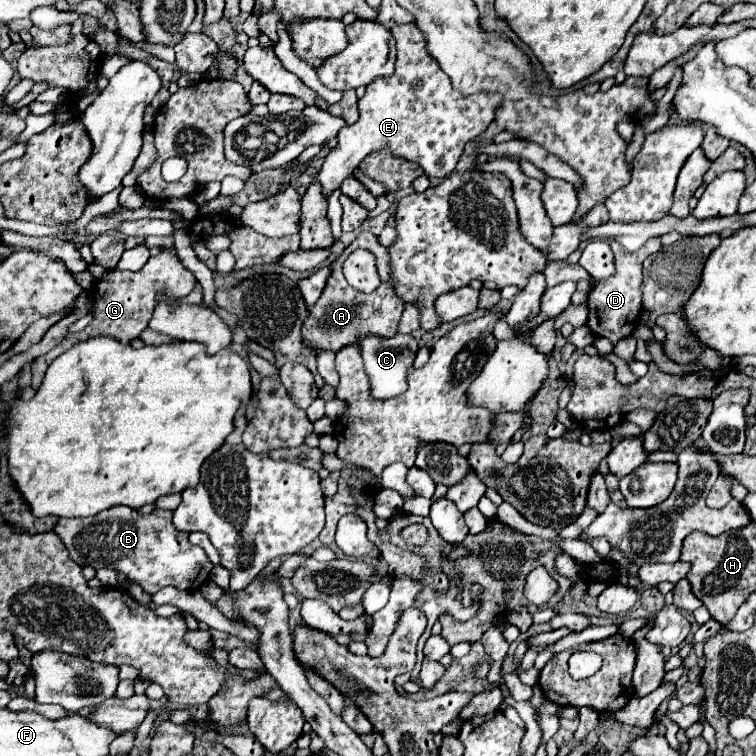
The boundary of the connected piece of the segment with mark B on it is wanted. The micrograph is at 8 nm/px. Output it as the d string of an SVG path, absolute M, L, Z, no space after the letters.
M112 506L90 518L58 518L54 532L66 544L76 564L88 564L96 570L114 568L136 580L148 594L156 594L164 586L196 590L208 580L214 568L206 552L200 546L192 546L186 532L174 528L170 510L140 514L128 506Z

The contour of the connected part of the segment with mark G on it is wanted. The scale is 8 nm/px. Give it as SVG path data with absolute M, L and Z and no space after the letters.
M168 248L160 250L160 254L150 256L150 260L144 264L142 270L138 272L122 272L122 270L108 270L104 274L104 278L100 278L94 286L94 300L92 300L92 314L94 320L78 334L68 334L54 350L50 350L48 354L36 358L32 362L32 388L38 390L42 384L42 378L46 374L46 368L66 350L70 350L74 344L84 342L92 336L112 336L116 338L120 344L130 344L130 340L138 338L140 332L148 326L154 306L156 306L156 292L166 292L172 298L180 298L192 292L192 288L196 286L196 276L192 270L188 270L182 260L170 252Z

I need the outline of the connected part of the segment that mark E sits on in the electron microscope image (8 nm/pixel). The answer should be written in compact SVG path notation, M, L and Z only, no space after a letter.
M414 22L392 26L392 36L396 38L398 50L394 74L376 78L366 86L366 94L358 100L358 122L338 134L338 146L330 150L318 174L324 196L330 196L370 152L382 148L388 148L392 156L418 162L428 178L446 178L456 168L466 142L482 134L494 120L500 96L488 96L484 92L460 96L440 64L428 54L424 36Z

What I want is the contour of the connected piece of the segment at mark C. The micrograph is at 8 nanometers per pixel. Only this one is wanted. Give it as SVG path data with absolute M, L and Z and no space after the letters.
M360 334L358 336L358 348L364 360L364 370L370 380L372 396L378 400L394 398L400 396L408 390L408 370L414 364L416 352L418 352L418 342L410 334L396 334L392 338L376 336L376 334Z

